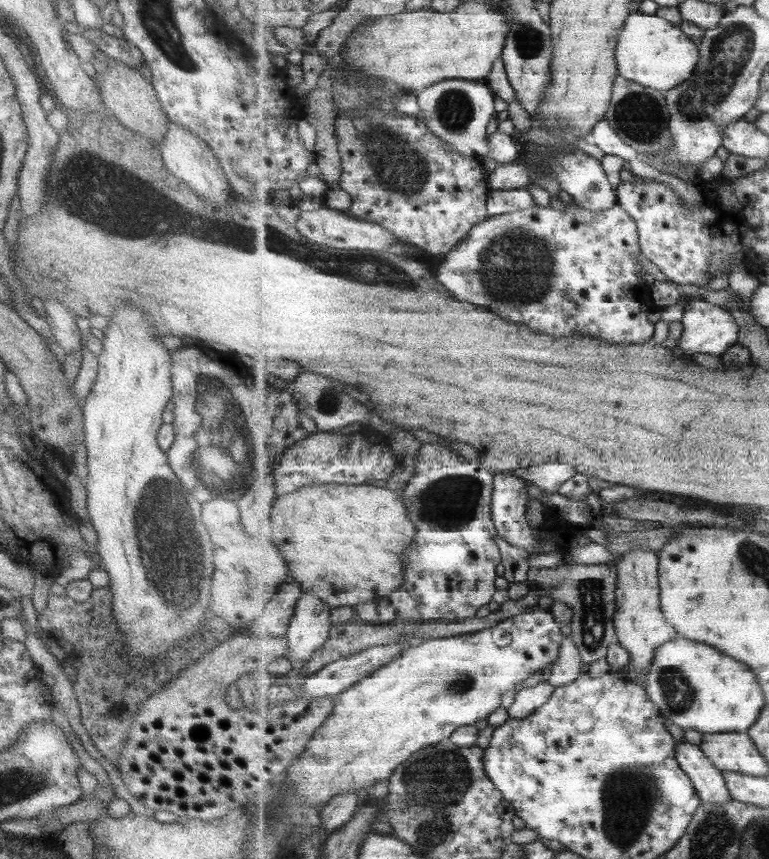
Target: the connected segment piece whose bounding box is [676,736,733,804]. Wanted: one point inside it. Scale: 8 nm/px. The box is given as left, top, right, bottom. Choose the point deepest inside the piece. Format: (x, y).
(710, 782)

